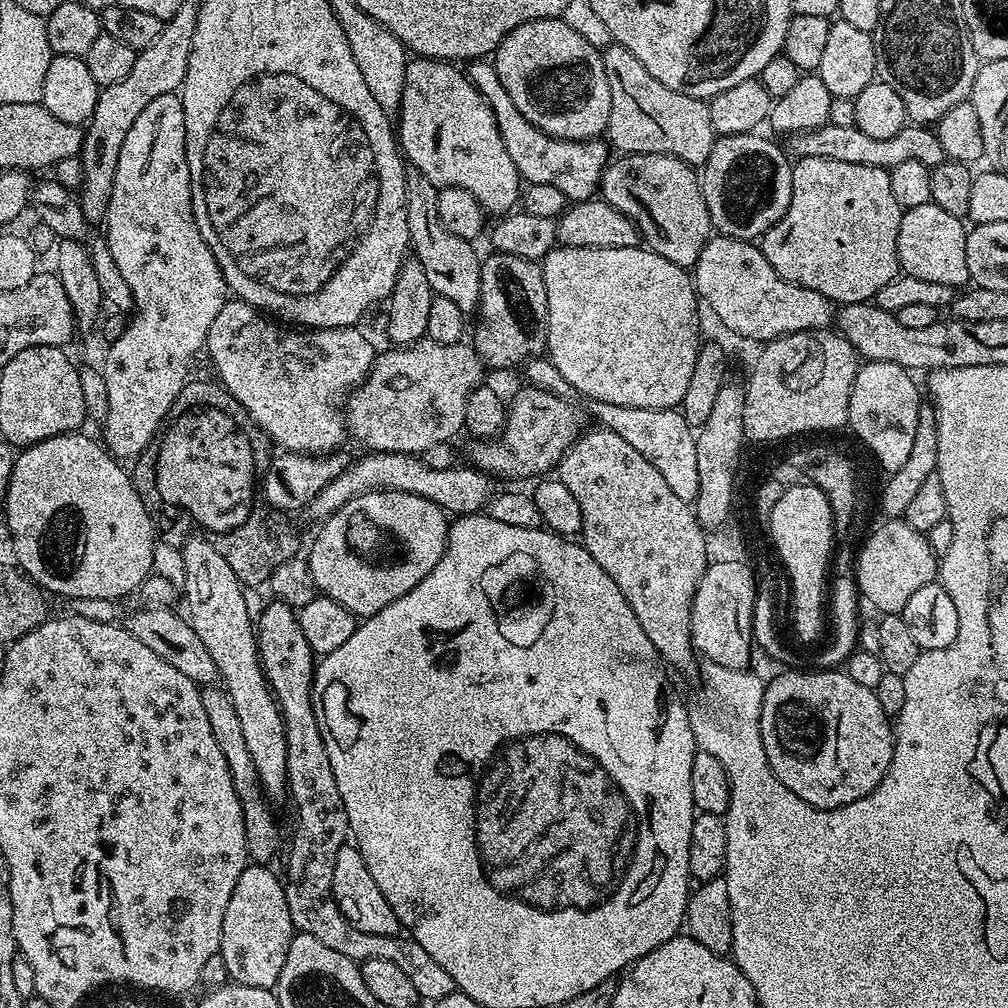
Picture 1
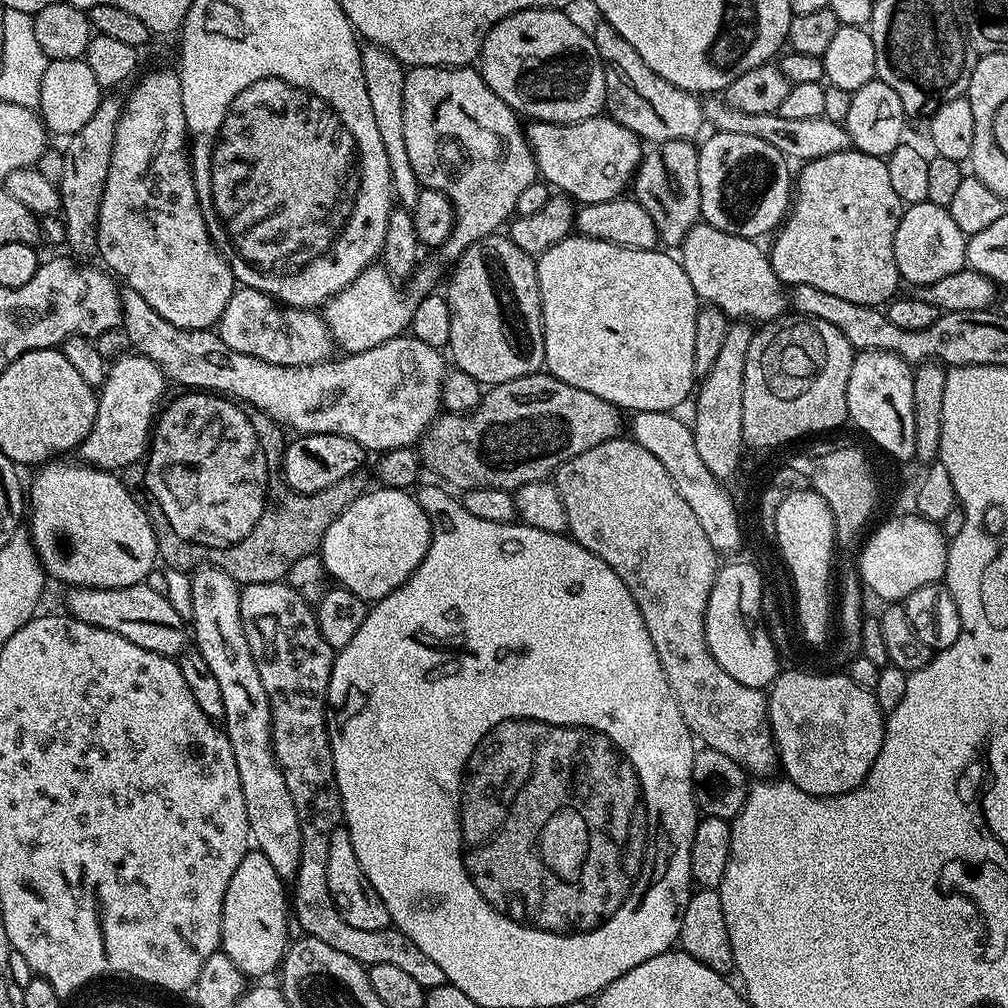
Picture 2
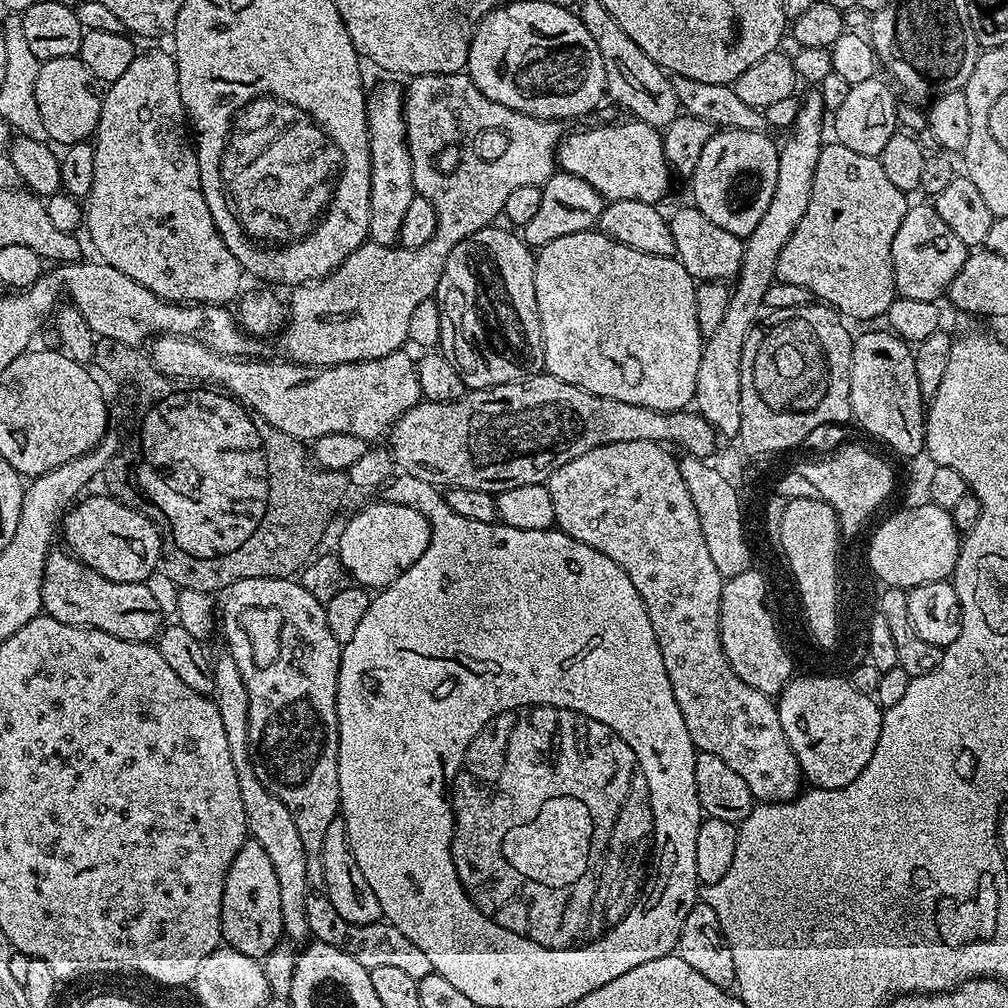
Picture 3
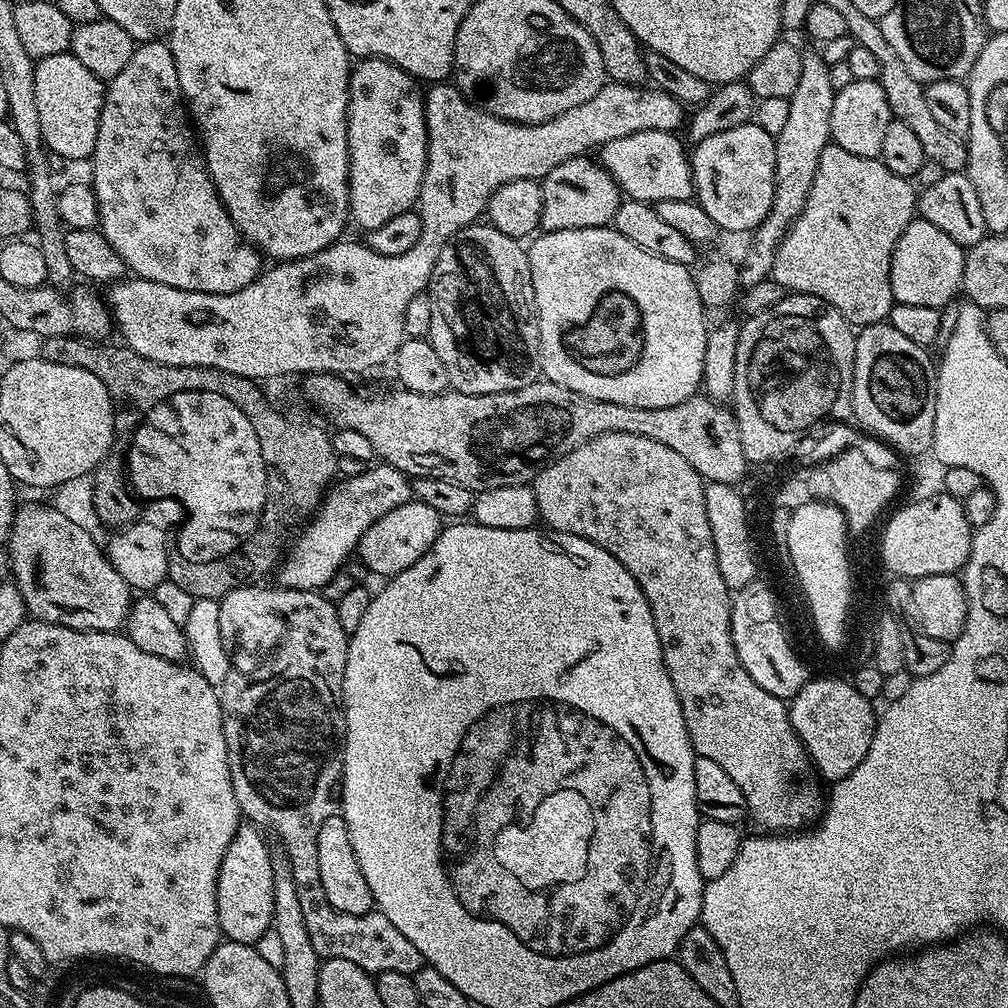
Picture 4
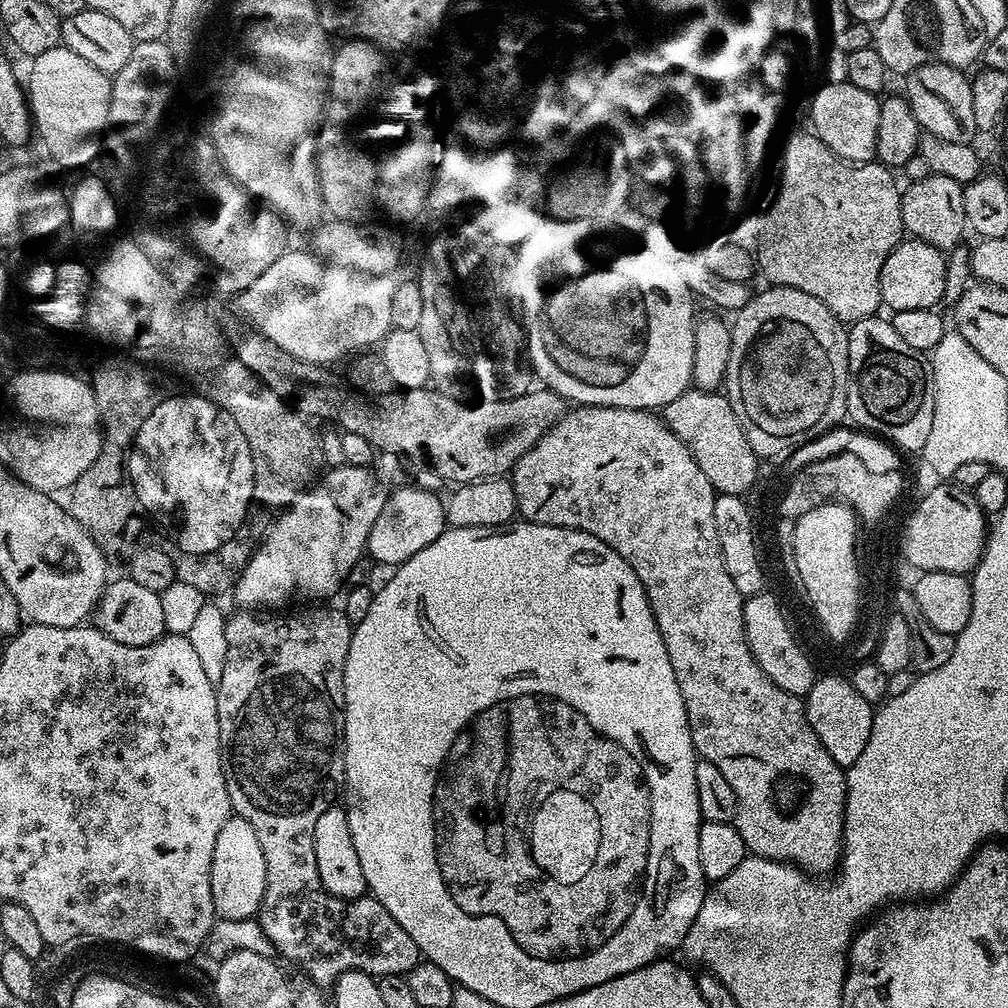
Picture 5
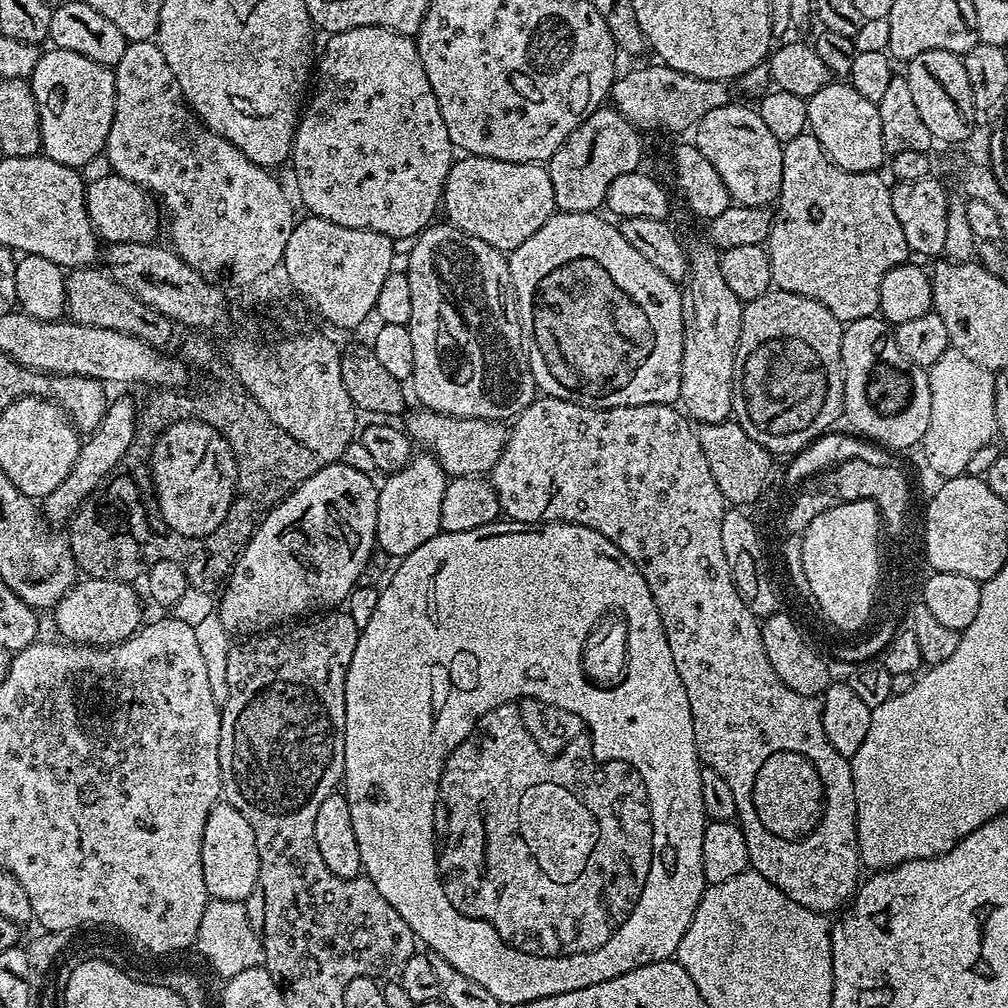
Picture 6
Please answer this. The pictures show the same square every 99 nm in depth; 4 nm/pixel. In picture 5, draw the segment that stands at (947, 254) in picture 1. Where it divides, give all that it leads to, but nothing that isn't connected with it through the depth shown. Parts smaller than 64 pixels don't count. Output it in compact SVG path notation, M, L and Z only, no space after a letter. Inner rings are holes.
M915 238L901 239L891 254L882 262L880 279L880 302L885 309L892 308L893 313L902 310L922 310L936 308L943 298L946 285L945 253L934 246Z

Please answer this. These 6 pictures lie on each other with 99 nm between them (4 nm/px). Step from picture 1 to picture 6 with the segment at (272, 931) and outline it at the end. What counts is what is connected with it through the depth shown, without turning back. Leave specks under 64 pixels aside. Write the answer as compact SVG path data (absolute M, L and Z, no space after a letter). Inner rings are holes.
M217 802L206 818L206 830L202 830L202 878L206 878L206 890L213 900L247 901L247 896L258 888L258 846L254 842L254 830L234 806Z

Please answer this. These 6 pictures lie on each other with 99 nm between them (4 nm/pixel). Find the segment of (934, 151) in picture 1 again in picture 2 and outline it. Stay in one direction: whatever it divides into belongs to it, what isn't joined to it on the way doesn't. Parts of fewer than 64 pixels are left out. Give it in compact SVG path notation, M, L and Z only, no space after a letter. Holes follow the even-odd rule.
M708 98L703 101L704 119L718 132L730 134L750 134L750 138L762 138L762 142L770 142L774 150L778 150L789 161L807 162L826 158L826 154L838 154L849 151L850 141L848 129L838 122L830 122L824 115L818 118L782 118L779 112L770 114L742 114L734 111L720 98Z

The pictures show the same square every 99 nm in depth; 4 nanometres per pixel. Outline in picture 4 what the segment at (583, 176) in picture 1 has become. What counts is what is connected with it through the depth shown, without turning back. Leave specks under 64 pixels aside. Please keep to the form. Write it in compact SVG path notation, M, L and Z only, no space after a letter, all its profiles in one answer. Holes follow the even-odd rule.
M638 130L638 134L626 134L626 138L614 138L603 144L598 149L598 163L614 178L627 199L653 206L670 198L691 200L694 196L692 161L689 149L684 149L685 141L678 137L676 132Z

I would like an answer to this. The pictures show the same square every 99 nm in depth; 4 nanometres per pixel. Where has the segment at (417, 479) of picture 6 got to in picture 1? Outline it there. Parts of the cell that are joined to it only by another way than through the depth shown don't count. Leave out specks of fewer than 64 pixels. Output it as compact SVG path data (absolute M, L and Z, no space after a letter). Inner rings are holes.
M385 490L383 492L368 492L365 496L356 496L350 502L346 502L346 506L342 506L342 510L338 510L333 516L329 516L327 520L319 525L320 533L317 534L316 541L312 544L312 553L307 553L306 556L316 587L323 595L334 598L334 602L346 606L346 610L353 612L357 618L372 616L382 606L394 602L394 598L402 598L402 594L414 590L414 586L418 586L418 582L422 582L422 578L426 578L426 574L430 574L430 570L434 570L434 566L438 566L438 562L442 558L444 547L448 541L449 523L449 517L444 509L418 494Z

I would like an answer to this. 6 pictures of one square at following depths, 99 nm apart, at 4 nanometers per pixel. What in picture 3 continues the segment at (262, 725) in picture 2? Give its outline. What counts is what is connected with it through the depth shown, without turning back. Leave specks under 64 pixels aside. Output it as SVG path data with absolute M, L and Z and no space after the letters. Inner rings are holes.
M226 650L220 657L212 660L212 677L216 683L214 699L218 706L218 714L222 714L222 726L226 726L226 742L230 742L230 758L234 758L234 770L238 774L238 786L242 794L242 806L246 810L248 834L251 839L266 850L270 863L274 865L274 874L278 878L278 895L282 901L282 926L284 936L292 940L309 939L308 919L306 918L306 902L310 895L308 883L308 855L306 846L302 846L302 838L298 834L298 826L294 826L294 818L290 810L262 782L258 782L258 774L254 774L252 763L248 757L248 695L242 682L242 674L234 662L234 658Z

